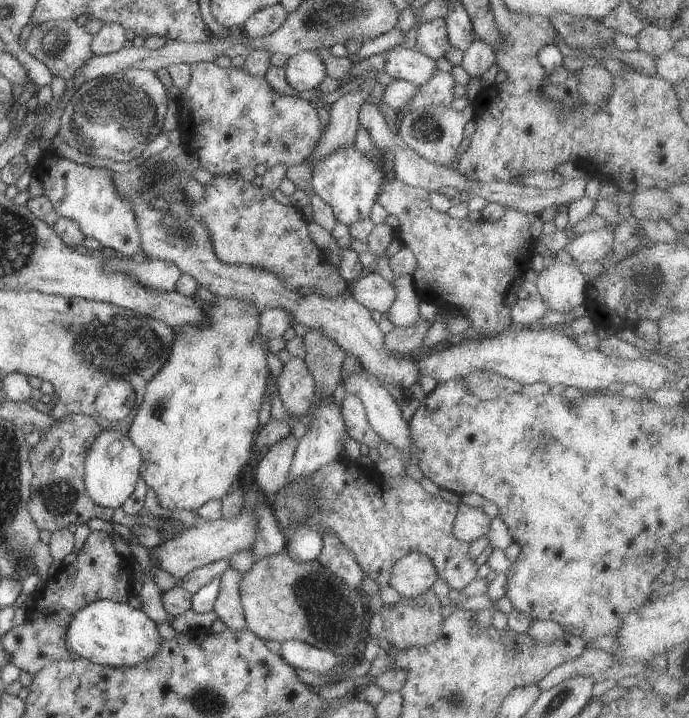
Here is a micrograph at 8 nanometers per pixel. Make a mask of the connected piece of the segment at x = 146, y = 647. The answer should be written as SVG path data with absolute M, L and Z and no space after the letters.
M98 599L72 617L66 631L66 644L87 661L102 666L131 667L158 652L162 638L156 626L142 609L112 599Z

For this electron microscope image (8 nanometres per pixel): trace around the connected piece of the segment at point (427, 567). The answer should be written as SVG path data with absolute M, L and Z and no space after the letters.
M410 551L393 564L389 585L402 597L414 598L432 590L430 587L439 577L430 557Z

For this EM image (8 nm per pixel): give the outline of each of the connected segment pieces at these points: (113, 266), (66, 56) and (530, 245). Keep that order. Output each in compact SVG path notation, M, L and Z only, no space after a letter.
M126 257L122 259L105 259L105 269L110 272L124 273L148 289L157 291L174 291L183 275L181 268L163 259L150 259L137 263Z
M75 20L46 21L33 26L25 48L34 58L44 62L53 76L60 76L67 81L92 58L92 39L93 36L86 31L86 27L79 26Z
M392 176L381 186L376 201L383 206L388 214L400 220L400 228L395 236L400 238L404 247L410 247L417 258L417 265L412 274L415 289L422 303L429 309L439 307L453 309L456 313L464 314L471 322L468 334L462 337L478 338L501 335L509 330L512 322L510 309L504 304L504 299L517 278L529 270L535 253L534 238L530 234L530 224L536 215L524 214L519 210L507 209L500 220L489 222L481 218L478 222L457 219L448 213L441 213L430 206L430 191L404 184Z

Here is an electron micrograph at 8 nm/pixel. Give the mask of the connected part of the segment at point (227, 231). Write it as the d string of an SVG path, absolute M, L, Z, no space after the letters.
M240 174L215 175L212 182L204 186L204 190L205 196L199 203L191 206L189 213L208 227L214 252L220 261L264 269L280 277L288 288L297 290L302 286L310 286L321 297L341 297L341 294L349 289L351 284L348 284L348 280L340 274L338 268L326 262L323 251L312 241L308 233L308 222L299 208L280 203L274 199L273 191L247 181Z

